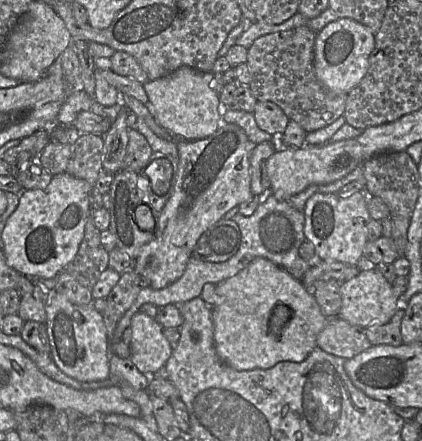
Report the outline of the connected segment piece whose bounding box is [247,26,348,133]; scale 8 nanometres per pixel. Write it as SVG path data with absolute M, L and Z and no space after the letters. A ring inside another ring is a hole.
M307 26L263 35L248 49L247 65L251 74L249 88L258 101L278 105L307 133L322 129L344 115L348 94L326 89L314 71L316 33Z

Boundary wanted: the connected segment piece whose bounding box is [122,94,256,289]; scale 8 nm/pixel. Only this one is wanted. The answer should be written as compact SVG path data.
M123 94L122 96L126 108L133 111L138 117L143 118L148 127L157 136L175 143L179 153L179 164L173 194L160 213L154 238L140 248L138 256L133 261L134 270L144 280L147 280L147 287L162 289L177 281L183 275L188 260L201 235L215 223L222 220L223 216L229 210L239 207L255 196L251 190L250 155L256 144L248 139L245 132L239 126L226 123L222 119L229 108L221 103L221 101L219 105L219 128L217 131L207 138L190 141L162 127L158 119L151 114L149 109L133 96L128 94Z

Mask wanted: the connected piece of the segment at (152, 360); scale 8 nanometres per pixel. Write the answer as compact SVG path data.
M137 312L130 323L131 361L143 374L156 373L166 367L173 349L163 333L163 327L153 318Z

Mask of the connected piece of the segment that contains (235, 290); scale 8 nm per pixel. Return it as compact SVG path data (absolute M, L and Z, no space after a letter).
M255 258L243 270L216 285L216 304L212 307L214 322L214 341L217 355L228 366L235 370L269 369L278 362L302 362L317 347L317 336L326 326L329 318L322 314L311 291L308 291L301 281L295 279L282 268L265 258Z

